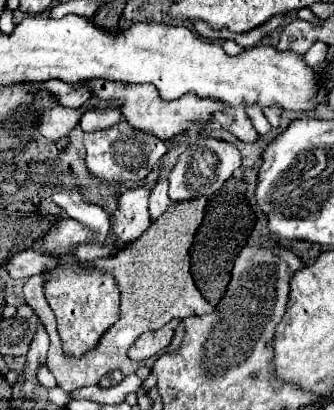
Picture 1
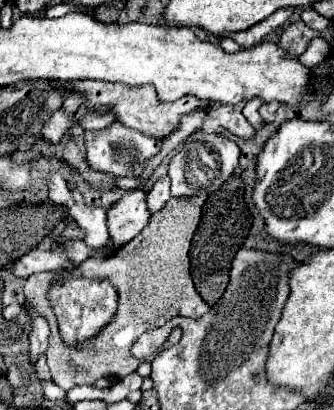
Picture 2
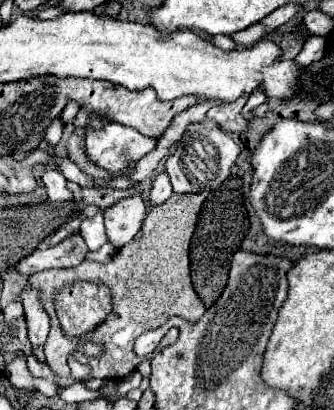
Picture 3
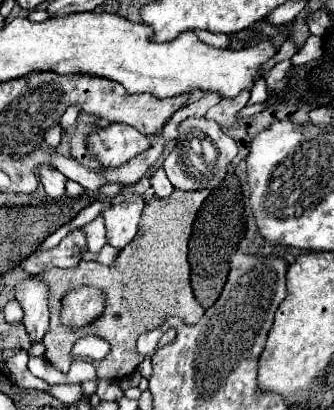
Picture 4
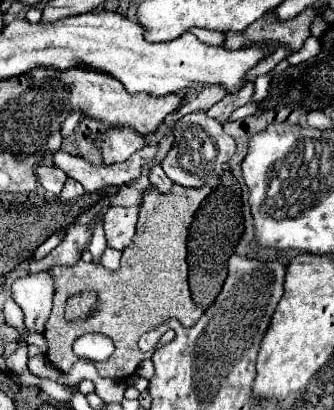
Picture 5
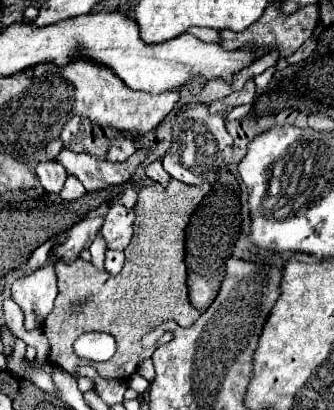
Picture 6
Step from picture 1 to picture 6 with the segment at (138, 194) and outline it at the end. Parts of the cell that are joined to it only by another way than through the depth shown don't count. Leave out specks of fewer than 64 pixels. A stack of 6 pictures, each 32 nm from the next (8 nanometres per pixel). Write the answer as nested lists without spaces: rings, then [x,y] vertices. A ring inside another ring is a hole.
[[[112,204],[106,212],[106,222],[100,230],[108,250],[124,250],[132,238],[134,212],[122,204]]]

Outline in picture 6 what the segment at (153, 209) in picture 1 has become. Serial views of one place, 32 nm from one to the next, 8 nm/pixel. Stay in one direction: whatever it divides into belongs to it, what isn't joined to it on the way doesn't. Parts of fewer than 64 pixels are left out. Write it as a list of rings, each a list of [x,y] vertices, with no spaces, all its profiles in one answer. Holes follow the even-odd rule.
[[[160,158],[154,160],[154,162],[150,162],[150,164],[146,166],[146,176],[152,178],[154,182],[162,182],[162,184],[168,184],[168,180],[170,180],[170,176],[168,176],[168,172],[164,170]]]

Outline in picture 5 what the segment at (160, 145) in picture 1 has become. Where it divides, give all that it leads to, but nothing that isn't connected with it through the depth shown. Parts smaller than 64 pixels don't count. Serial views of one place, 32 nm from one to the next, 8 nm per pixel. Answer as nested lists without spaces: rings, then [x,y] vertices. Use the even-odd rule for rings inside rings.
[[[116,128],[112,132],[102,132],[102,154],[106,164],[116,164],[128,160],[136,150],[140,150],[146,142],[140,134],[132,130]]]

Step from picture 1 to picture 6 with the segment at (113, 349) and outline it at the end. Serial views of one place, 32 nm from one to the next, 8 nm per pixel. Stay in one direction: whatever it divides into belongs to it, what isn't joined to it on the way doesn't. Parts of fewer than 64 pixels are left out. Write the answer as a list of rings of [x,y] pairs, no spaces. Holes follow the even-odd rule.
[[[170,178],[168,186],[152,182],[138,192],[134,204],[134,236],[124,250],[126,262],[118,276],[108,276],[96,272],[90,262],[78,258],[74,262],[58,262],[58,298],[52,312],[46,318],[44,334],[50,340],[50,362],[76,372],[78,366],[94,366],[102,378],[126,380],[130,378],[138,364],[152,356],[154,348],[142,348],[140,340],[146,332],[154,330],[166,320],[174,320],[180,326],[192,326],[200,312],[190,304],[186,290],[186,264],[184,264],[184,228],[190,214],[200,204],[200,200],[210,192],[210,184],[202,182],[198,186],[182,184]],[[90,330],[108,332],[118,340],[118,352],[106,362],[92,362],[76,356],[72,344],[74,340]]]

